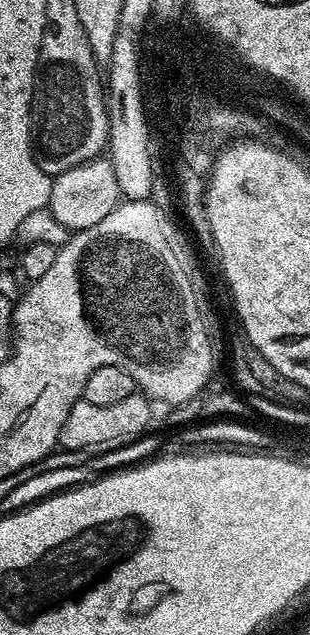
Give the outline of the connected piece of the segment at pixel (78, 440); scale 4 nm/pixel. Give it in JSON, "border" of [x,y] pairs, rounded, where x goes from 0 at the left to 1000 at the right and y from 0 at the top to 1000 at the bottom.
{"border":[[[439,617],[413,624],[413,630],[387,630],[387,636],[284,636],[274,630],[258,630],[219,649],[219,658],[206,661],[206,674],[187,682],[187,693],[200,709],[261,709],[287,712],[303,718],[352,715],[358,709],[384,709],[413,699],[426,699],[439,691],[461,688],[474,682],[471,669],[484,665],[484,639],[490,633],[474,622]]]}

